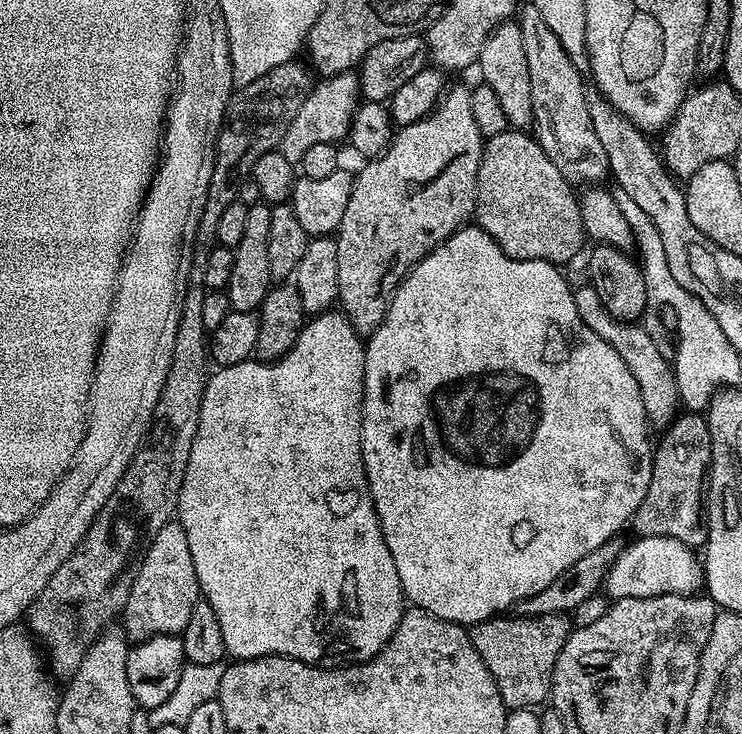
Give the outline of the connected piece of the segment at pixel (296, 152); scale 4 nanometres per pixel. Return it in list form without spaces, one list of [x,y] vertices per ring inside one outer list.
[[[349,70],[339,72],[336,76],[323,77],[308,93],[306,102],[302,102],[298,114],[294,114],[294,122],[286,126],[286,134],[280,143],[279,152],[296,166],[310,146],[317,145],[318,142],[336,144],[340,140],[343,141],[347,137],[352,115],[355,114],[360,99],[360,81],[355,71]]]

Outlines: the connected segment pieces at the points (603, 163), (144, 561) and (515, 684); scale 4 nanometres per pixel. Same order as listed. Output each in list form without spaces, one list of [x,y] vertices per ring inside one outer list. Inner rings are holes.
[[[531,2],[525,3],[519,9],[518,23],[522,32],[522,41],[525,47],[526,64],[529,67],[530,92],[532,100],[532,117],[536,139],[543,148],[543,152],[568,182],[574,186],[581,184],[598,184],[607,181],[608,159],[606,150],[602,150],[602,142],[599,141],[598,133],[594,129],[594,122],[590,117],[588,104],[588,90],[584,88],[584,76],[570,62],[569,55],[562,47],[562,42],[554,35],[554,30],[542,19],[542,14]]]
[[[179,522],[163,524],[152,533],[139,560],[140,569],[124,600],[123,631],[136,642],[156,635],[180,634],[196,600],[201,599],[184,527]]]
[[[559,612],[541,616],[500,614],[471,625],[472,645],[478,650],[482,662],[486,662],[486,670],[490,670],[505,708],[535,709],[536,704],[543,705],[549,699],[552,671],[562,646],[568,640],[569,631],[569,617]]]

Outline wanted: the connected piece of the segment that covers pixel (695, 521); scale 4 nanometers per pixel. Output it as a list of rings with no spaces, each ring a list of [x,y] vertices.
[[[688,410],[677,415],[667,428],[664,436],[654,444],[652,453],[652,473],[650,474],[650,490],[646,490],[646,498],[642,498],[642,506],[632,515],[630,528],[636,531],[637,537],[661,536],[674,538],[689,546],[703,545],[706,528],[702,516],[694,516],[694,462],[684,462],[684,452],[690,448],[700,448],[706,438],[706,458],[712,458],[710,434],[707,419],[699,411]]]

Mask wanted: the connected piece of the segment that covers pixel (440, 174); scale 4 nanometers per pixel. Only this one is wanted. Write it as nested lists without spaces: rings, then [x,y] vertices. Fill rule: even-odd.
[[[456,84],[453,88],[451,85],[430,115],[413,124],[403,125],[393,135],[388,147],[379,156],[369,159],[360,173],[355,173],[350,202],[346,202],[346,214],[342,214],[334,239],[338,246],[338,304],[358,333],[371,334],[382,322],[392,292],[400,285],[404,275],[423,256],[433,252],[442,241],[473,219],[478,166],[486,140],[474,123],[471,93],[469,85]]]

